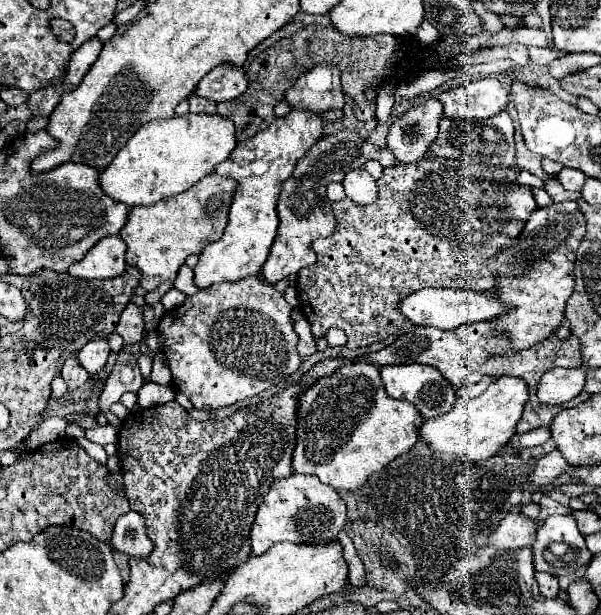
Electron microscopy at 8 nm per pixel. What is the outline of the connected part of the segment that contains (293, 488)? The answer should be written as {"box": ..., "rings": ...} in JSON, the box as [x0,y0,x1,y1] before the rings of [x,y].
{"box":[251,474,347,556],"rings":[[[291,474],[289,478],[275,480],[269,488],[263,504],[257,510],[253,528],[251,528],[251,552],[253,556],[265,554],[277,542],[293,544],[331,544],[337,540],[337,534],[345,528],[347,506],[341,496],[317,476]]]}

